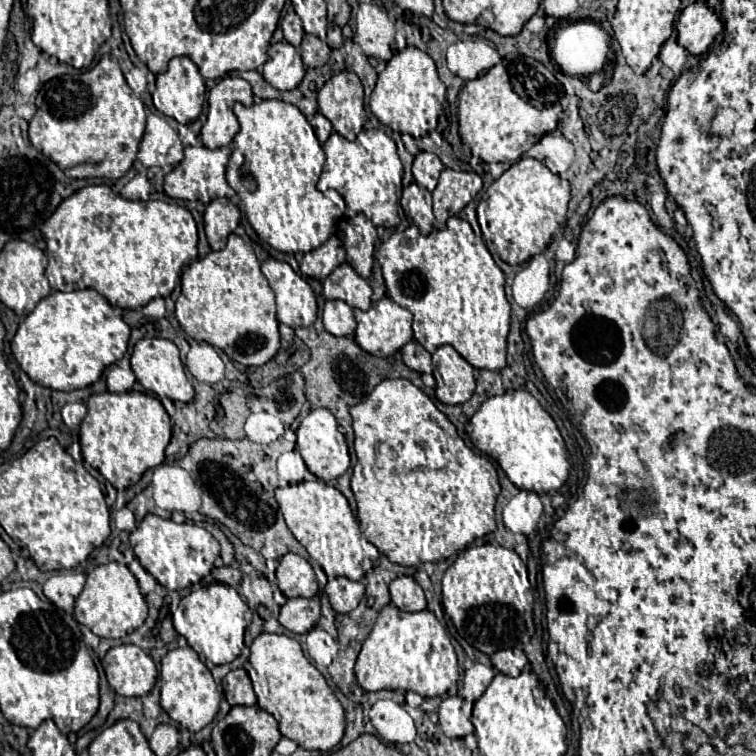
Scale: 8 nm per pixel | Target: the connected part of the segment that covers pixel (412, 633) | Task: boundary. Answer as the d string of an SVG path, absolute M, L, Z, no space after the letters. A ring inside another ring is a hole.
M394 604L380 610L378 620L364 640L354 674L366 690L412 690L424 698L444 697L458 684L456 652L446 634L446 627L430 610L400 612Z

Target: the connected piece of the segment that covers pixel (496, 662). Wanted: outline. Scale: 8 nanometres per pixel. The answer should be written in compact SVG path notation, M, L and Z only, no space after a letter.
M520 648L498 650L492 654L492 666L506 676L518 676L528 666L528 658Z

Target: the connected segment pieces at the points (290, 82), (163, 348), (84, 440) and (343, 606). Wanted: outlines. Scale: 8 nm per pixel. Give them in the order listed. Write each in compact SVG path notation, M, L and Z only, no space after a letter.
M282 40L268 48L268 56L270 60L262 70L264 80L278 90L294 90L302 82L306 72L298 50Z
M142 338L132 350L130 364L136 374L136 380L148 392L154 392L158 398L166 396L174 402L192 402L194 400L194 388L192 388L190 380L186 378L184 364L178 356L178 348L174 342L162 340L162 338Z
M102 392L92 394L88 398L88 414L84 416L78 439L84 460L96 468L116 490L126 490L128 486L134 486L142 474L148 468L156 468L164 462L164 450L170 442L172 436L172 426L170 426L170 416L164 410L164 406L158 402L158 398L144 394L144 392L125 392L116 394L112 392Z
M332 578L326 584L326 594L330 598L330 604L338 614L354 610L360 604L364 592L366 588L362 582L354 582L348 578Z

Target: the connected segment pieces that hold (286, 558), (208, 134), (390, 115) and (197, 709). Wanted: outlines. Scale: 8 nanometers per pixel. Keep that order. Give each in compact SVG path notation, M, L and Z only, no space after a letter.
M284 554L280 558L278 588L286 598L314 598L318 594L318 580L312 566L298 554Z
M238 76L222 78L208 96L208 120L202 126L200 140L206 148L222 148L230 146L234 136L240 130L240 124L232 112L232 106L242 102L244 106L254 104L252 86Z
M410 46L402 52L396 52L394 58L386 62L386 70L378 74L376 88L370 96L370 110L382 124L390 126L394 132L410 134L418 140L436 130L444 94L446 88L438 78L434 60L426 52Z
M190 646L170 650L162 658L160 682L162 682L160 706L166 710L166 714L174 722L178 722L180 728L188 730L190 734L196 734L216 718L222 696L218 694L218 686L210 674L210 670L200 662L198 654Z

